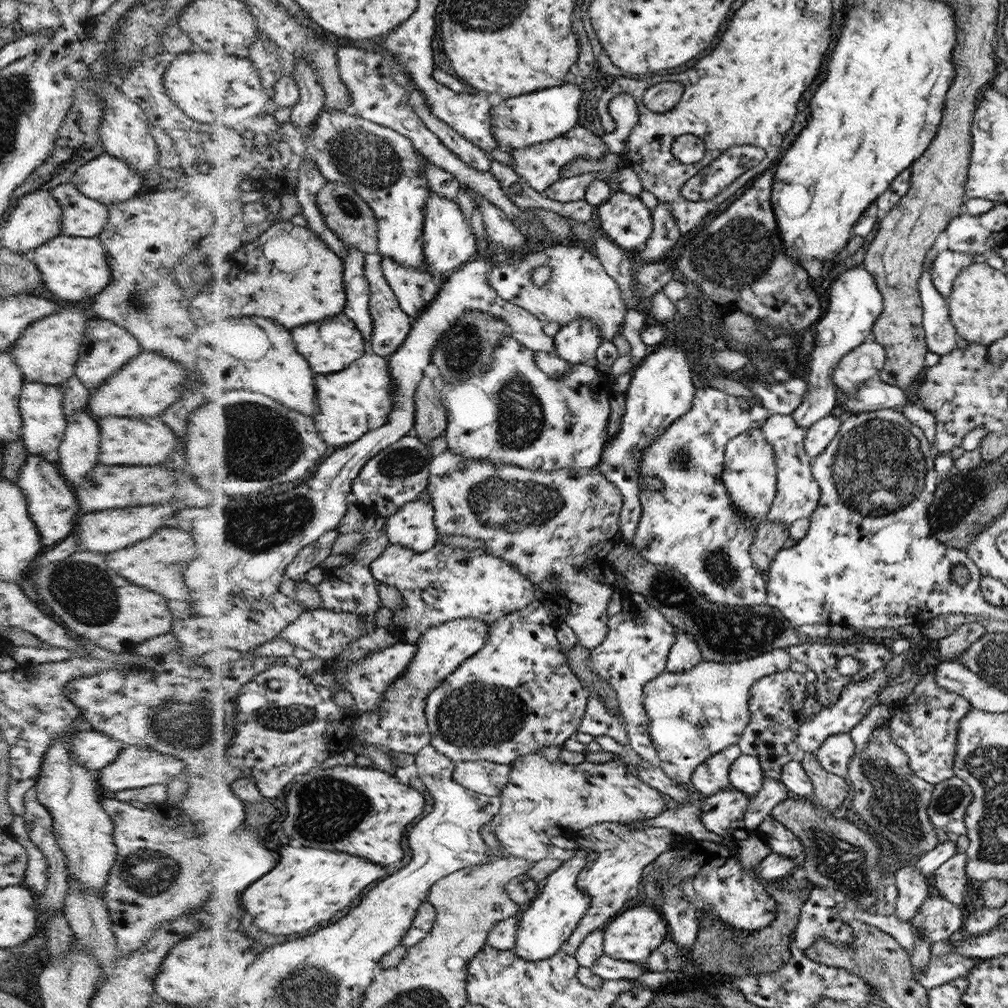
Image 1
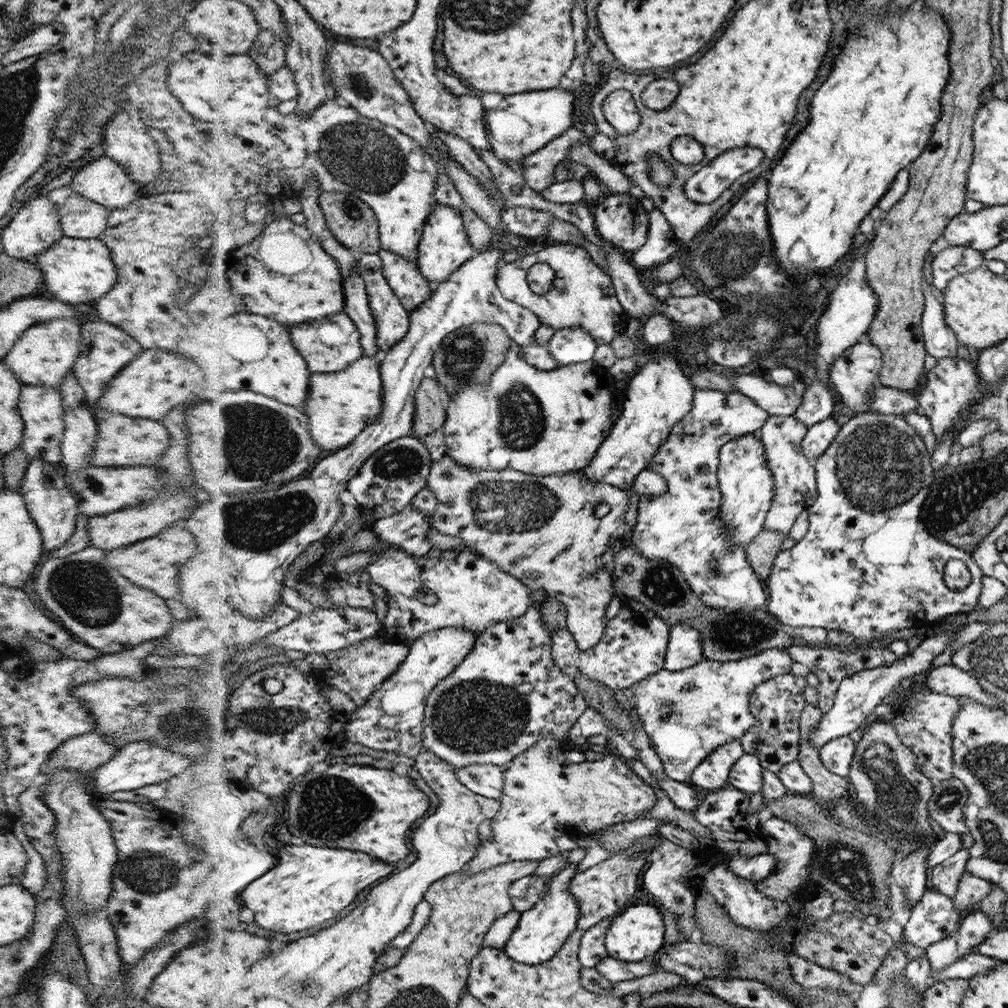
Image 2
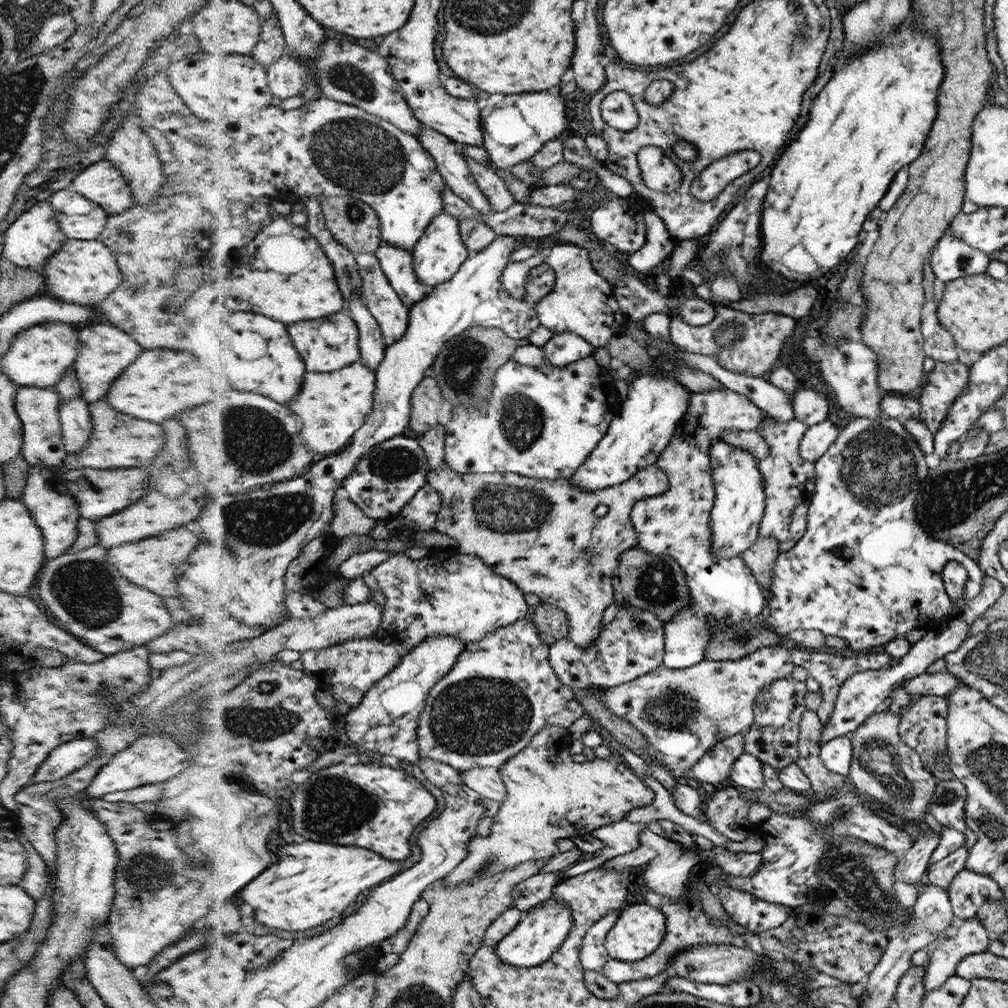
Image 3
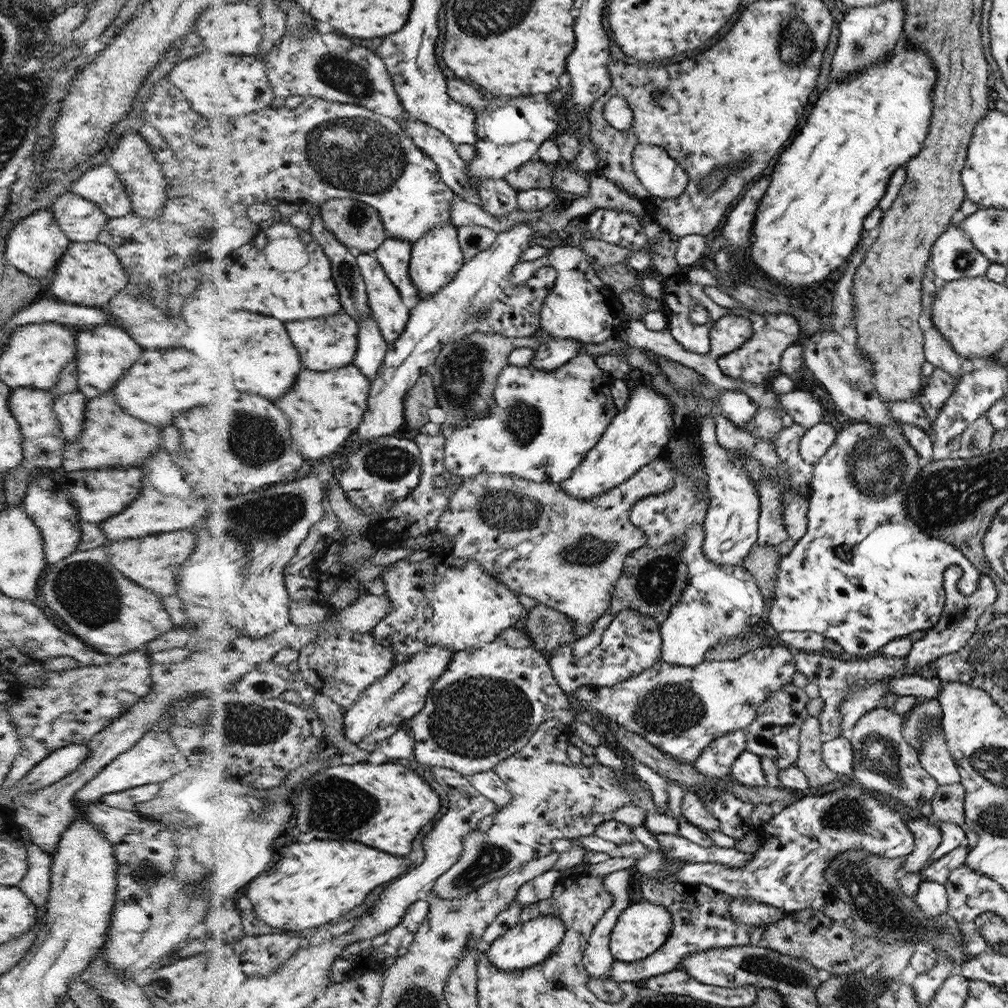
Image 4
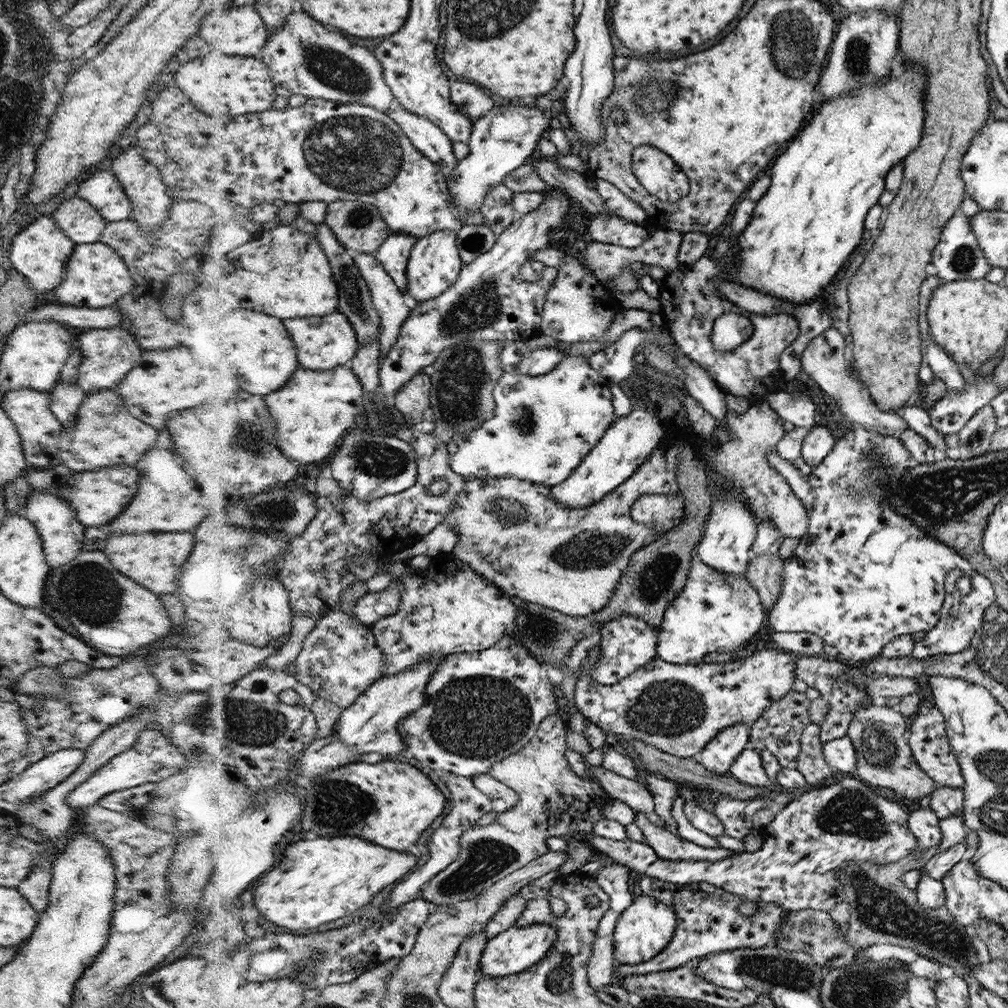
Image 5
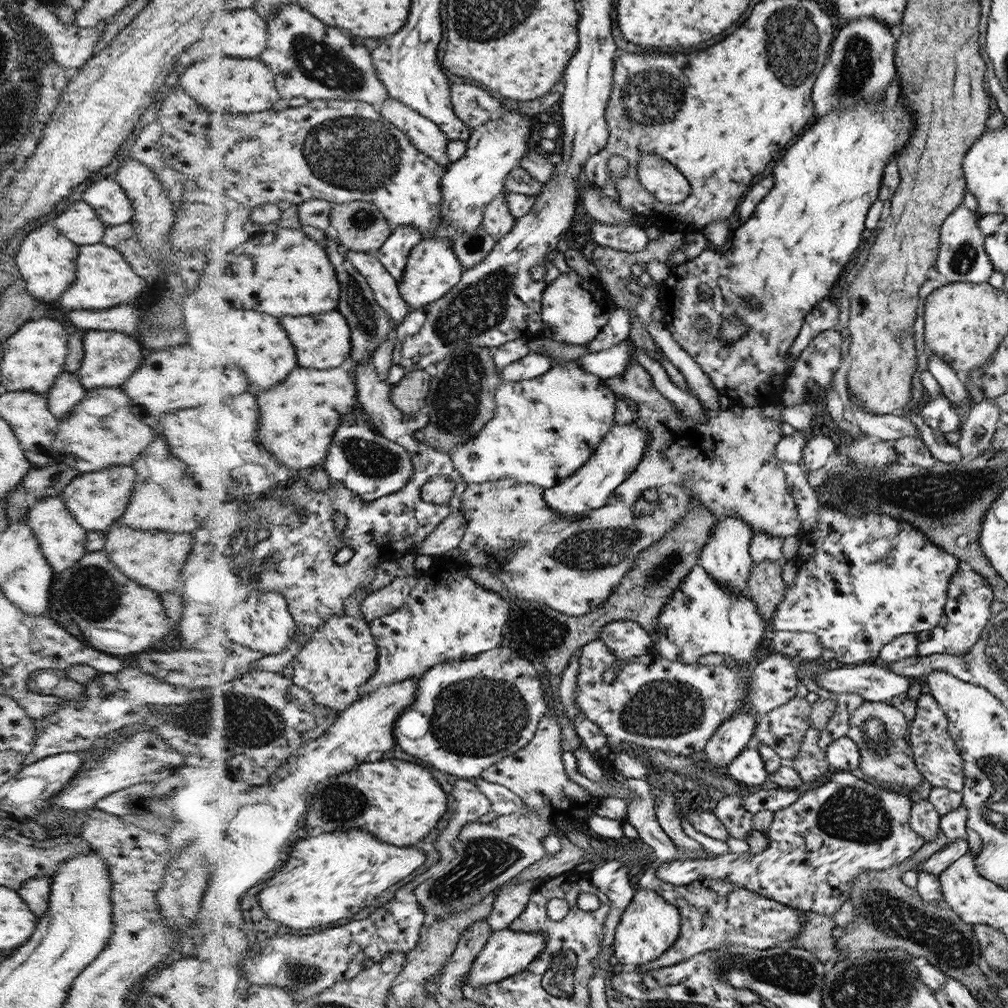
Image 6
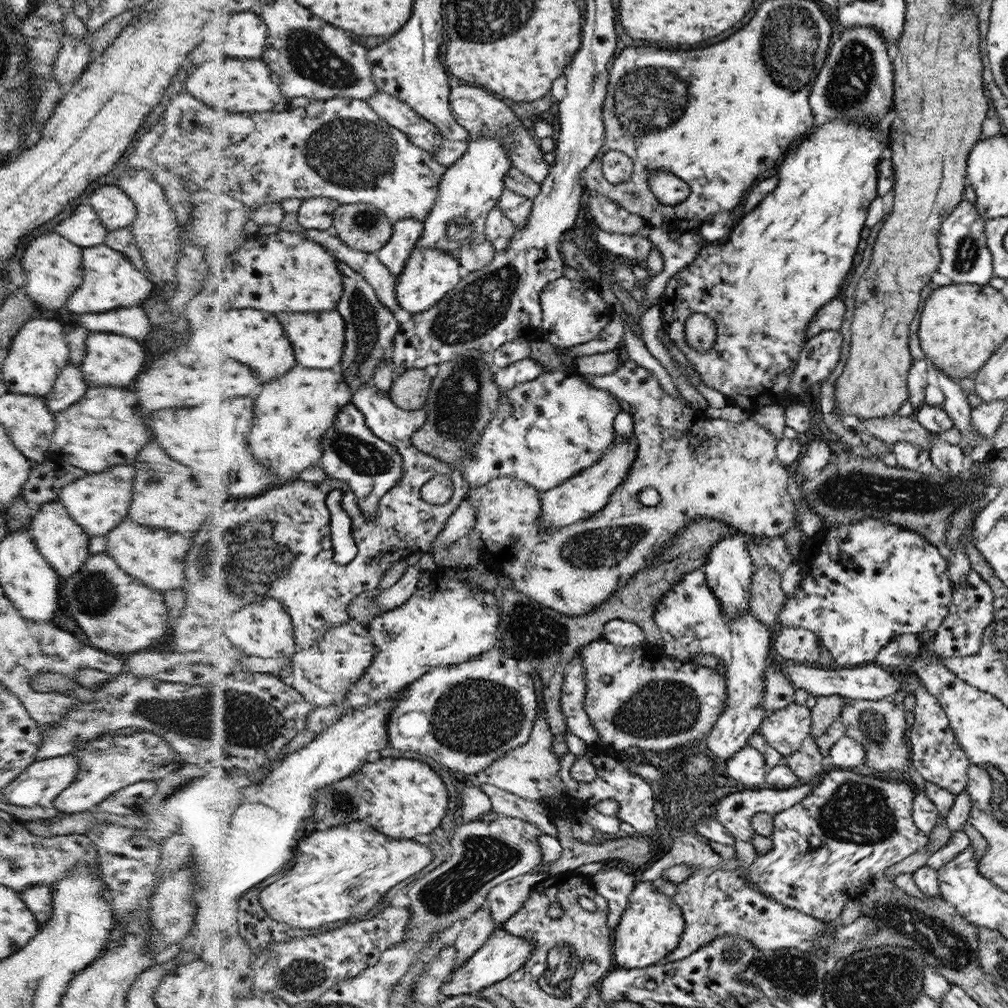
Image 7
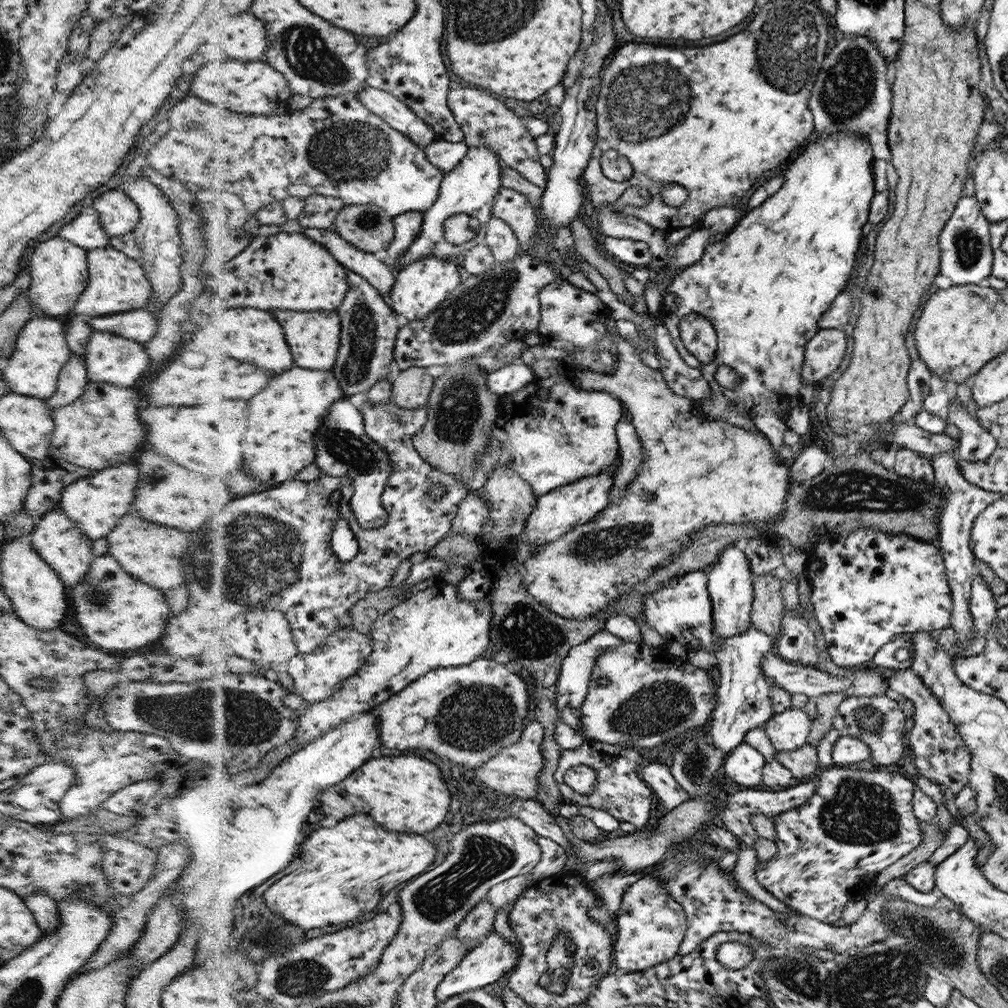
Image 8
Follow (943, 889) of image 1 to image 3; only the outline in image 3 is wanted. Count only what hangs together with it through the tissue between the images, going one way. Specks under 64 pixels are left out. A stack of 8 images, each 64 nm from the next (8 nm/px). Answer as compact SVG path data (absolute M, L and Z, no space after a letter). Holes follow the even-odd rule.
M963 845L955 852L939 862L931 864L926 871L926 883L942 887L949 892L949 884L960 870L964 870L967 864L969 850Z

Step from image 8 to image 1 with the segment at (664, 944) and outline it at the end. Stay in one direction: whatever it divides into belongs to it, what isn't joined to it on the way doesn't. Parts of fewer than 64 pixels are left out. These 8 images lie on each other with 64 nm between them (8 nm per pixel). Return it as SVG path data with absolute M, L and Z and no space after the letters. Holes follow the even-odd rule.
M640 905L631 909L627 908L605 925L603 954L629 963L642 962L664 943L666 934L668 934L666 922L660 918L658 909L654 906Z

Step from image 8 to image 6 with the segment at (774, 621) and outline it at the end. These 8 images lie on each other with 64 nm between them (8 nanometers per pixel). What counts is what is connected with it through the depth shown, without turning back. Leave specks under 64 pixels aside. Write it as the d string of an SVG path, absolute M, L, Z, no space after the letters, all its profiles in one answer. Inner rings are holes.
M763 560L755 563L749 576L747 592L752 595L766 620L773 619L774 613L785 598L786 588L782 571L782 563L776 560Z

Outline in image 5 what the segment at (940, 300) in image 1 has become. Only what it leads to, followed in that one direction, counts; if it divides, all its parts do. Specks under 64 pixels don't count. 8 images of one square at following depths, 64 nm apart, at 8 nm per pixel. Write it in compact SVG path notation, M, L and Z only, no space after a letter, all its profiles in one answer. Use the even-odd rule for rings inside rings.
M932 338L924 346L924 361L924 364L930 367L936 377L940 377L942 381L946 382L946 386L949 386L948 392L950 390L960 392L966 385L958 363L940 345L936 345Z

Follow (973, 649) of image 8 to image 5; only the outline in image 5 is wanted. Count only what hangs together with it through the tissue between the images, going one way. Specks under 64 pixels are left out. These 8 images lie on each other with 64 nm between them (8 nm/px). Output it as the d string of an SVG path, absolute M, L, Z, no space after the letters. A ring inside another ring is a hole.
M954 568L946 575L946 593L948 598L945 607L941 608L941 622L936 627L931 628L930 632L925 634L922 641L915 642L912 656L914 659L925 659L936 655L958 654L966 650L975 637L979 628L983 625L984 612L995 600L997 594L994 593L993 585L985 575L974 572L972 574L972 592L962 594L958 590L958 585L963 577L963 570Z

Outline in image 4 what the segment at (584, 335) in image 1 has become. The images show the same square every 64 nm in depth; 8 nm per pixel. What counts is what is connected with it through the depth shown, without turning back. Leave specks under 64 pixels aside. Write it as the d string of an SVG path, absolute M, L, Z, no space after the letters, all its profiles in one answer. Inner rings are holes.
M550 338L550 341L541 344L536 350L536 355L534 358L529 362L530 368L538 369L538 371L554 371L555 369L560 368L561 366L565 365L567 361L575 356L582 354L580 352L580 347L582 344L578 341L572 341L570 339L562 339L562 338Z

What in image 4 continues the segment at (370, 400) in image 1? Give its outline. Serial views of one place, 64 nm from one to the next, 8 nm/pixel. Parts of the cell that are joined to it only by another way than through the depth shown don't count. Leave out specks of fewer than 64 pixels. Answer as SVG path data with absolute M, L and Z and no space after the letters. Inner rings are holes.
M356 364L328 372L304 370L301 376L294 392L274 400L274 404L280 405L293 421L294 441L298 442L298 449L304 456L321 460L340 455L356 438L364 422L374 381L370 381Z

